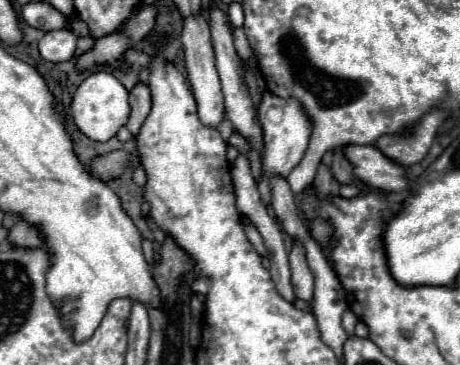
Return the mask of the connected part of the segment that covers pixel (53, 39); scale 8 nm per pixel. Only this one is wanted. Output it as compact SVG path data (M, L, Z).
M55 29L43 35L39 41L39 53L43 59L59 63L59 61L69 61L75 53L75 43L77 35L69 29Z

